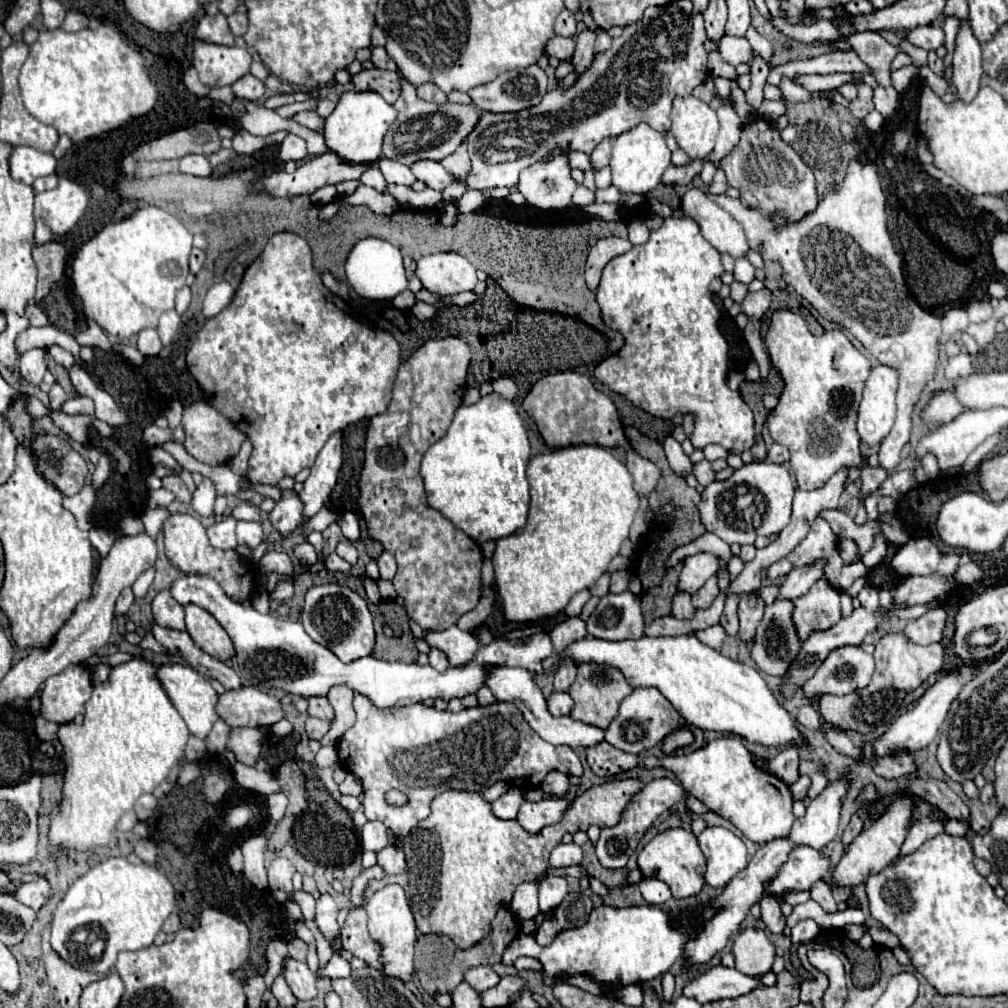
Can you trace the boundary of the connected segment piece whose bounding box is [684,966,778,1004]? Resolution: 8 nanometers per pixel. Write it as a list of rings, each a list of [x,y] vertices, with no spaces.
[[[714,966],[708,972],[694,978],[684,988],[684,996],[694,998],[700,1004],[706,1004],[706,1002],[724,1000],[724,998],[738,998],[756,990],[756,986],[774,986],[776,982],[778,982],[778,974],[774,972],[768,972],[760,978],[752,978],[752,976],[740,974],[736,968]]]

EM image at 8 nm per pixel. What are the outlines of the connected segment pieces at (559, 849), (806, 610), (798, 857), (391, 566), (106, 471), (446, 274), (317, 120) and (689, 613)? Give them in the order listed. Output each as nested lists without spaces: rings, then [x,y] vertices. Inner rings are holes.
[[[558,844],[552,854],[550,854],[550,866],[552,868],[568,868],[568,866],[576,866],[582,860],[582,850],[580,846],[572,844]]]
[[[818,580],[804,596],[794,600],[794,624],[802,642],[816,630],[836,626],[840,618],[840,596],[824,580]]]
[[[796,846],[792,854],[788,854],[786,864],[780,868],[778,876],[770,882],[768,890],[774,892],[776,898],[782,898],[788,890],[810,890],[810,886],[818,880],[826,878],[828,858],[822,852],[810,846]]]
[[[382,552],[376,562],[378,562],[378,568],[380,568],[380,578],[392,580],[394,574],[396,574],[396,558],[394,558],[394,554]]]
[[[101,453],[98,464],[95,466],[95,471],[92,475],[91,483],[98,492],[103,487],[111,473],[111,465],[106,454]]]
[[[438,252],[420,258],[416,276],[426,290],[442,296],[474,290],[478,284],[476,268],[456,252]]]
[[[312,110],[312,112],[298,112],[298,114],[294,116],[294,120],[312,131],[320,133],[324,131],[324,119],[318,116],[314,110]],[[304,116],[312,116],[312,118],[308,120],[308,118],[304,118]]]
[[[676,592],[672,598],[672,616],[682,620],[682,618],[692,618],[694,616],[694,606],[692,598],[686,592]]]

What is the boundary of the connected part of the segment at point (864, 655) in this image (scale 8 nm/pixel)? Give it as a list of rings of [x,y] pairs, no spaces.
[[[840,646],[828,654],[816,674],[804,684],[804,694],[834,694],[846,696],[862,690],[872,680],[876,662],[874,656],[860,646]]]

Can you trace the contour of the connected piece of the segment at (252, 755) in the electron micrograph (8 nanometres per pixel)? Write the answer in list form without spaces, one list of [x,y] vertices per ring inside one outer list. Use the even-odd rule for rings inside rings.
[[[234,728],[228,740],[228,748],[236,754],[238,762],[246,766],[256,766],[260,760],[260,730],[256,728]]]

